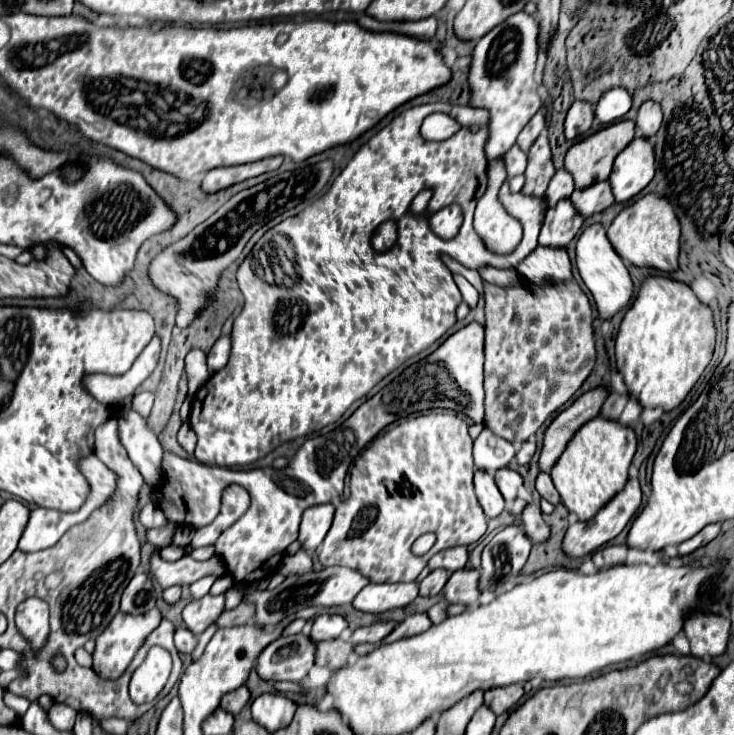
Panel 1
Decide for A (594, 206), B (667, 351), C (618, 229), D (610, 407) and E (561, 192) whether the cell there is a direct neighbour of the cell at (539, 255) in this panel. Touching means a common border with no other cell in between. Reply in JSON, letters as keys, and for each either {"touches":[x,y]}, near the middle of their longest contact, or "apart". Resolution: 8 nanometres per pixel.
{"A":"apart","B":"apart","C":"apart","D":"apart","E":"apart"}

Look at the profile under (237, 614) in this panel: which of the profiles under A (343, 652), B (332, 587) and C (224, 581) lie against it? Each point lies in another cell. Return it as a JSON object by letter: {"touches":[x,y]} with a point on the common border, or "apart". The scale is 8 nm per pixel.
{"A":"apart","B":{"touches":[255,608]},"C":"apart"}

